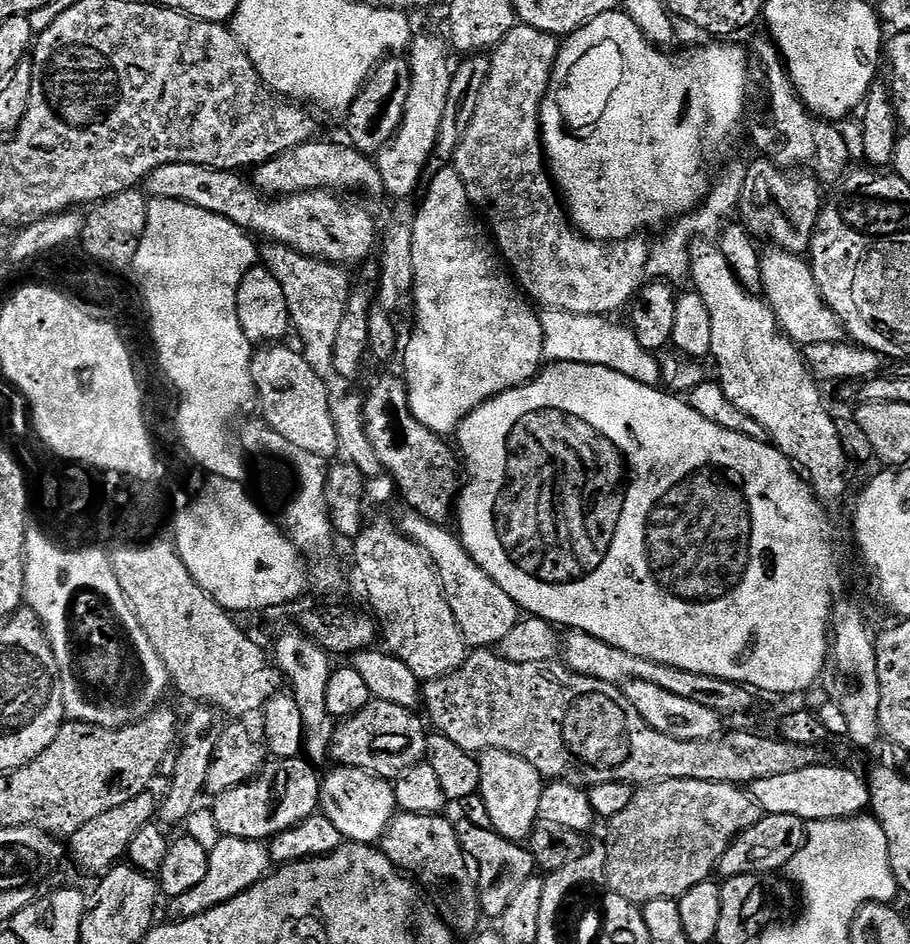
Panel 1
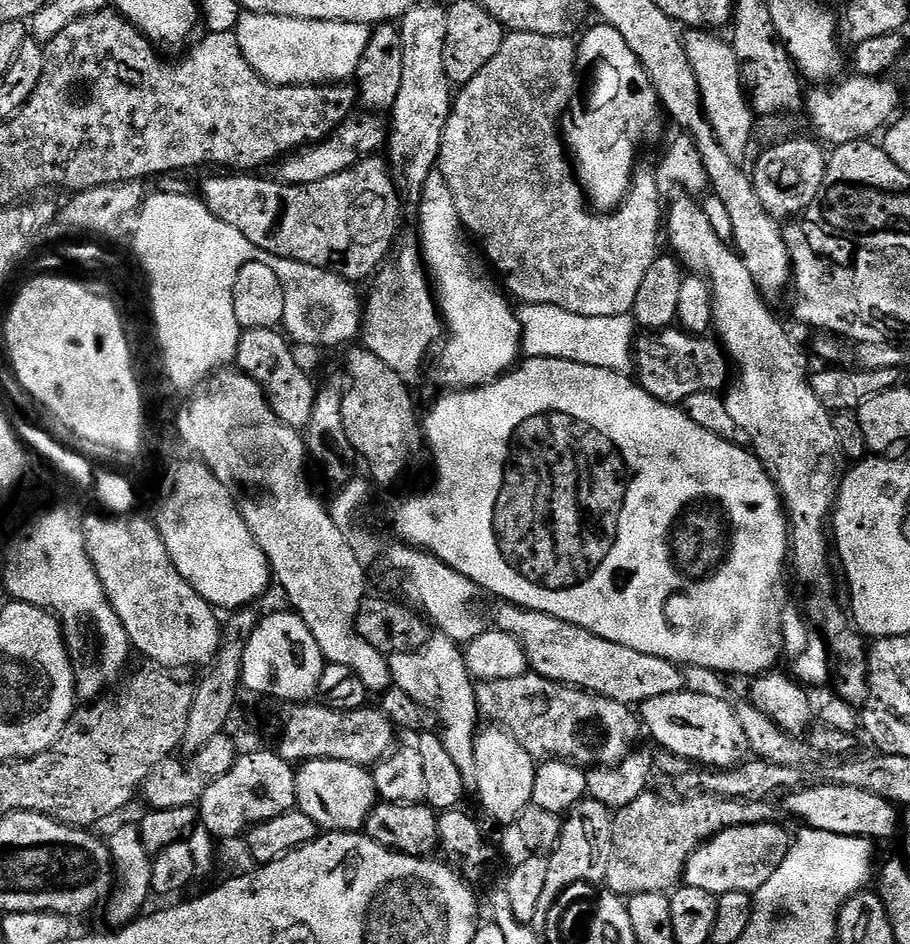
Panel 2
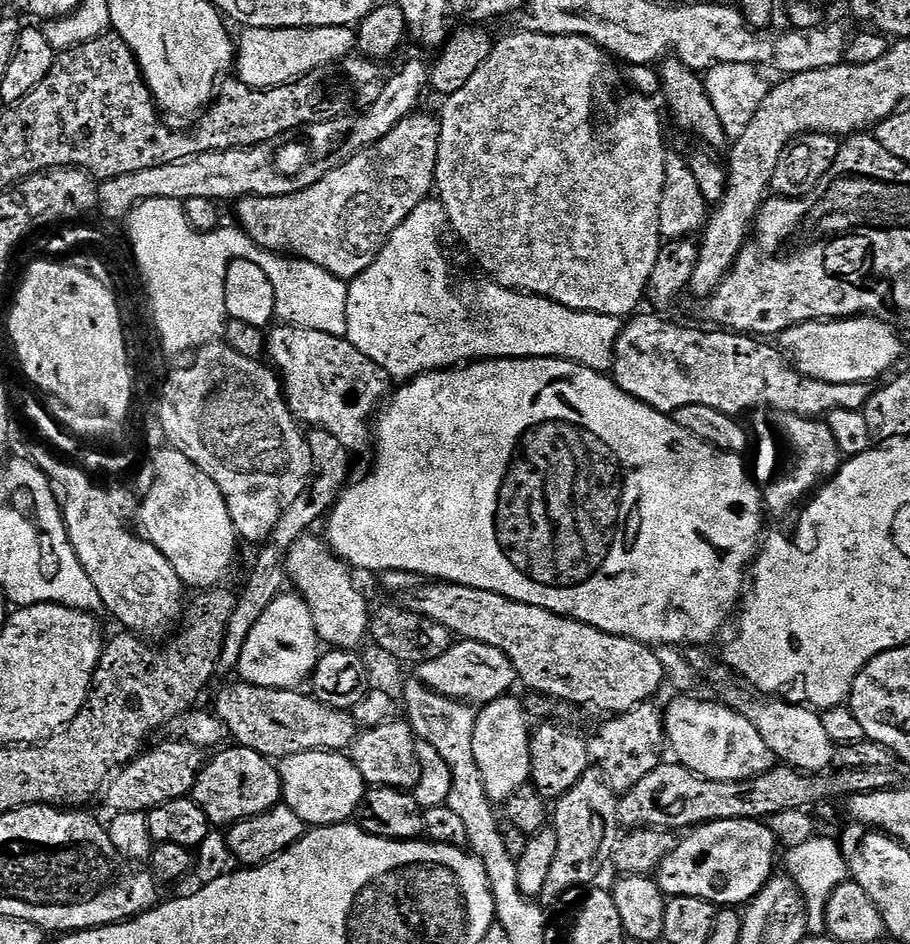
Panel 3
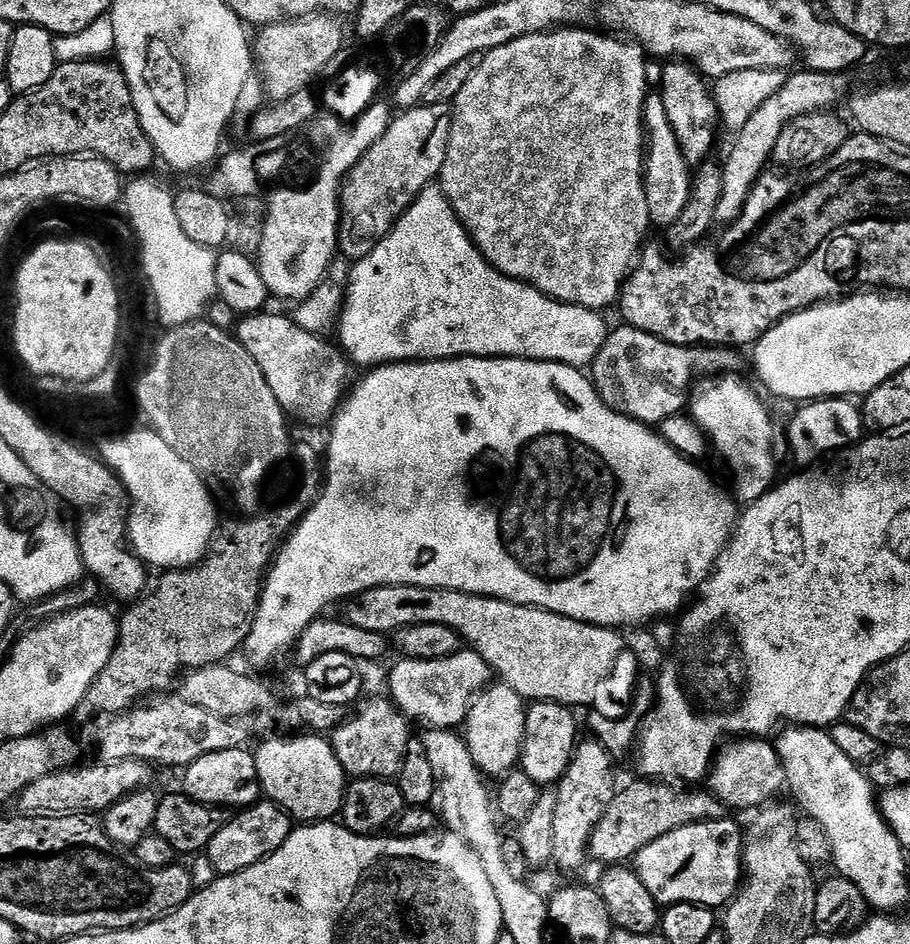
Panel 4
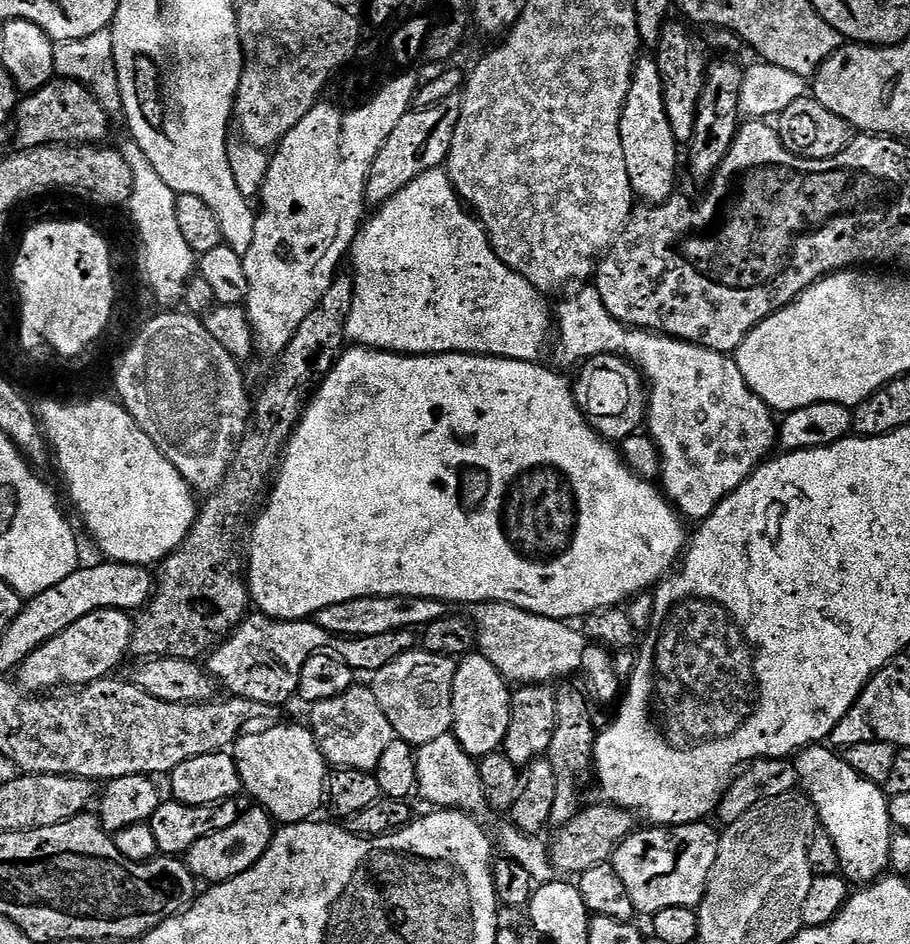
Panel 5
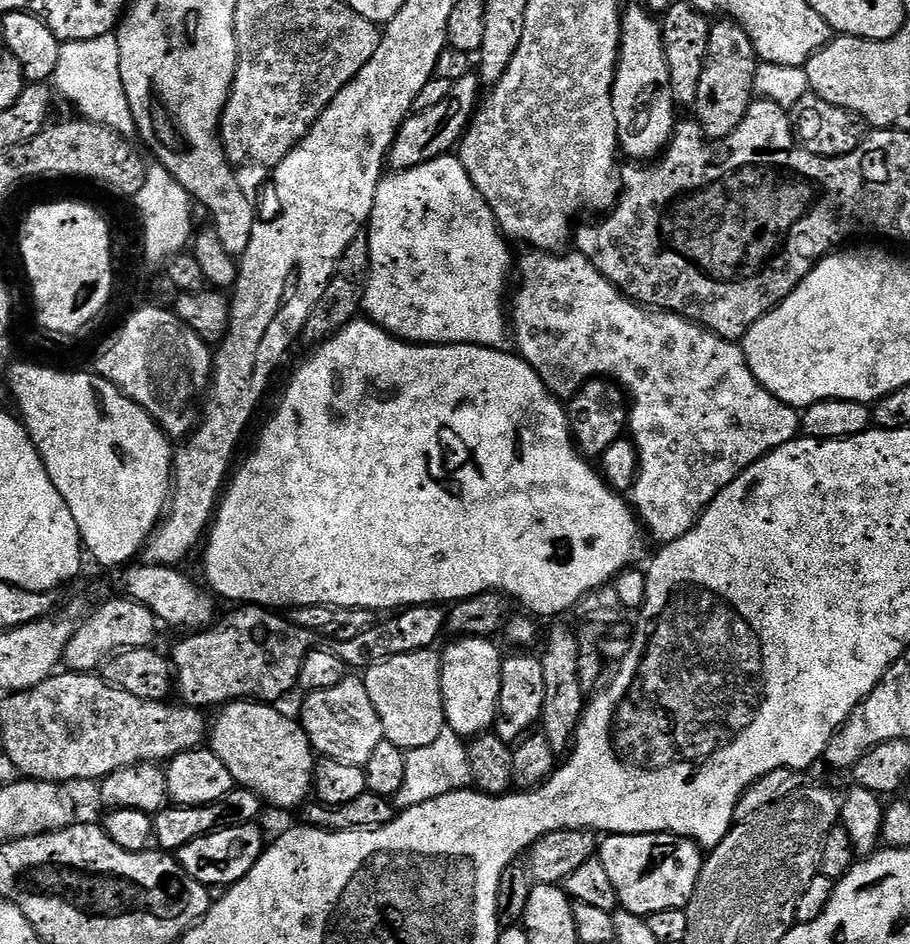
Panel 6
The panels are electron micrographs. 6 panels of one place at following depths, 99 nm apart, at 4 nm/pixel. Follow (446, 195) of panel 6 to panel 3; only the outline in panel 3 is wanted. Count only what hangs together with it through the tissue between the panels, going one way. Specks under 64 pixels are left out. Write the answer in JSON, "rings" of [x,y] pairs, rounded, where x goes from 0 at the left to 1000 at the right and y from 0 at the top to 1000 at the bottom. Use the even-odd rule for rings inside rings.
{"rings":[[[471,210],[465,212],[442,235],[442,239],[437,239],[437,244],[433,244],[433,248],[429,248],[424,261],[420,261],[415,273],[411,273],[408,282],[397,292],[391,293],[390,297],[382,301],[382,319],[380,320],[380,350],[382,355],[380,359],[390,369],[398,371],[398,375],[402,375],[402,379],[407,379],[407,383],[411,383],[425,398],[435,405],[447,405],[454,403],[456,398],[463,398],[469,394],[486,394],[493,390],[509,388],[515,383],[547,381],[551,379],[579,379],[582,377],[601,377],[608,381],[629,381],[633,386],[638,386],[662,395],[667,395],[671,391],[675,367],[679,362],[684,346],[682,336],[626,328],[613,320],[600,317],[598,314],[582,314],[579,309],[566,309],[559,305],[553,305],[549,301],[540,299],[532,299],[532,302],[520,311],[519,319],[513,322],[505,315],[505,309],[501,306],[500,299],[497,298],[497,284],[492,281],[491,269],[488,268],[488,246],[490,247],[491,242],[492,228],[482,211]]]}

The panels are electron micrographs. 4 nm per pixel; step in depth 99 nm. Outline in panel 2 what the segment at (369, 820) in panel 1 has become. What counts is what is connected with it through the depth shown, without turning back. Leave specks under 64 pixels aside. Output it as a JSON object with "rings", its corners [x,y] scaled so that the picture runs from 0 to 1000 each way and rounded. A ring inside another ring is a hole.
{"rings":[[[340,805],[329,810],[325,820],[329,859],[351,870],[354,859],[370,881],[396,881],[403,874],[414,851],[413,829],[403,813],[375,805]]]}

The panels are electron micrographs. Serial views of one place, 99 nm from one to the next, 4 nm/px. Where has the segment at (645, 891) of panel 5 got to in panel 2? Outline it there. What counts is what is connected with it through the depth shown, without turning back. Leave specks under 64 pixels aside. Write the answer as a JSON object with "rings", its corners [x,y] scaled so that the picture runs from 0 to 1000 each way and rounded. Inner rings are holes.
{"rings":[[[857,871],[796,877],[756,910],[751,935],[758,941],[776,943],[789,951],[803,945],[829,947],[847,930],[851,922],[859,917],[859,909],[864,909],[871,889],[871,882],[866,882]]]}

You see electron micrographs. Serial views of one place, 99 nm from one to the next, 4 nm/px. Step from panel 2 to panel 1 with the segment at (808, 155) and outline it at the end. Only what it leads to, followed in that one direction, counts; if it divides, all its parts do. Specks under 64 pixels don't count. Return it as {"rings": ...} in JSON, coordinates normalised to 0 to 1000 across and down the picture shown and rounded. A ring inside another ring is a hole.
{"rings":[[[831,169],[818,182],[818,196],[813,207],[812,228],[827,251],[848,250],[853,246],[853,254],[863,267],[884,269],[891,264],[892,250],[897,247],[897,236],[901,230],[903,207],[901,208],[902,192],[896,185],[882,186],[879,182],[865,182],[856,178],[848,169]]]}

